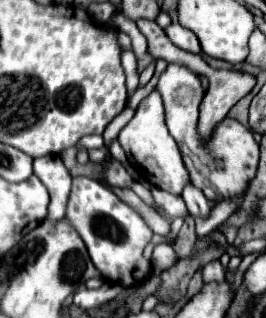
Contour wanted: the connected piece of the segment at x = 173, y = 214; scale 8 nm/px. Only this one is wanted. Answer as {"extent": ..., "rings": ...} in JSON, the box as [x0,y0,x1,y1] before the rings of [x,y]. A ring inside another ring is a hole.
{"extent":[150,186,188,220],"rings":[[[152,186],[150,192],[152,192],[152,198],[154,198],[154,202],[156,202],[156,208],[162,210],[170,220],[176,220],[178,216],[186,216],[186,214],[188,214],[182,196],[164,192],[164,190],[156,188],[156,186]]]}

